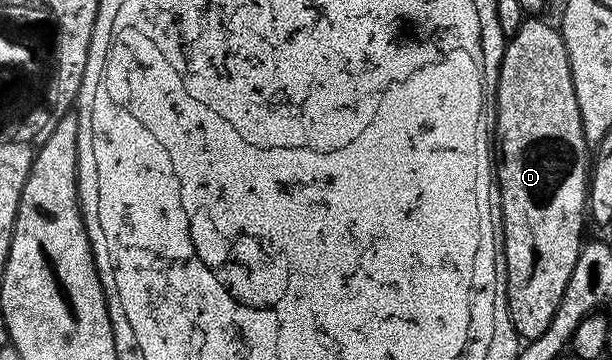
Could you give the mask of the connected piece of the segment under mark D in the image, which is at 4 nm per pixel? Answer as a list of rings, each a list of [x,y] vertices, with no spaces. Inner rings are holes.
[[[529,17],[525,24],[506,42],[505,52],[501,58],[501,68],[497,78],[497,94],[495,96],[495,139],[501,142],[501,159],[495,163],[495,187],[499,192],[499,231],[503,236],[503,274],[505,277],[505,303],[509,307],[509,320],[522,340],[528,341],[543,337],[547,325],[551,325],[551,317],[555,317],[555,309],[559,309],[559,301],[563,301],[563,289],[567,289],[567,281],[571,281],[571,269],[575,269],[575,261],[583,246],[581,230],[587,224],[587,204],[589,201],[589,168],[591,166],[591,144],[583,137],[583,121],[579,117],[579,101],[575,101],[575,85],[571,81],[571,65],[567,57],[567,49],[563,45],[563,37],[556,26],[544,23],[544,18]]]

